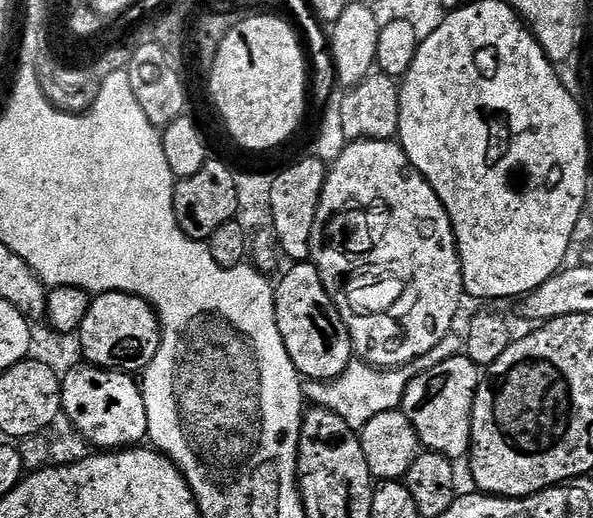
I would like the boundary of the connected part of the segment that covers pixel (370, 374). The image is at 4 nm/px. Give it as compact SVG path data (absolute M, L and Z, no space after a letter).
M355 362L346 368L336 380L314 385L315 404L355 426L362 426L382 412L396 411L403 403L409 383L408 373L403 370L384 370L367 362Z

